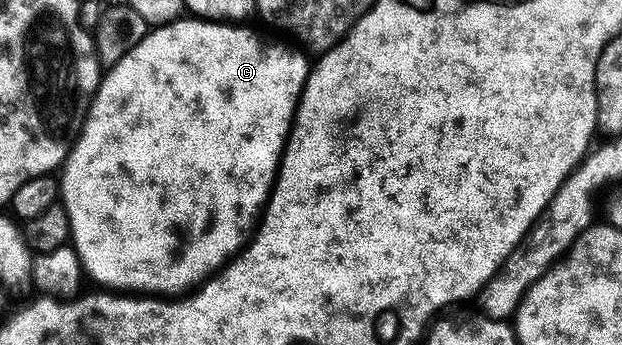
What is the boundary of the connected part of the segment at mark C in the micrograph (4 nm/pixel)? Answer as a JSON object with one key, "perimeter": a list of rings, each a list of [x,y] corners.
{"perimeter":[[[185,20],[150,28],[146,37],[102,76],[97,94],[89,105],[89,114],[82,121],[81,132],[77,134],[59,173],[59,201],[69,216],[71,244],[77,250],[82,270],[101,284],[98,286],[113,291],[132,291],[137,295],[181,295],[209,281],[245,248],[273,192],[281,154],[285,151],[289,130],[293,128],[297,102],[309,77],[311,65],[305,62],[304,52],[296,53],[285,45],[264,45],[251,30],[245,29],[249,27],[237,23]]]}

